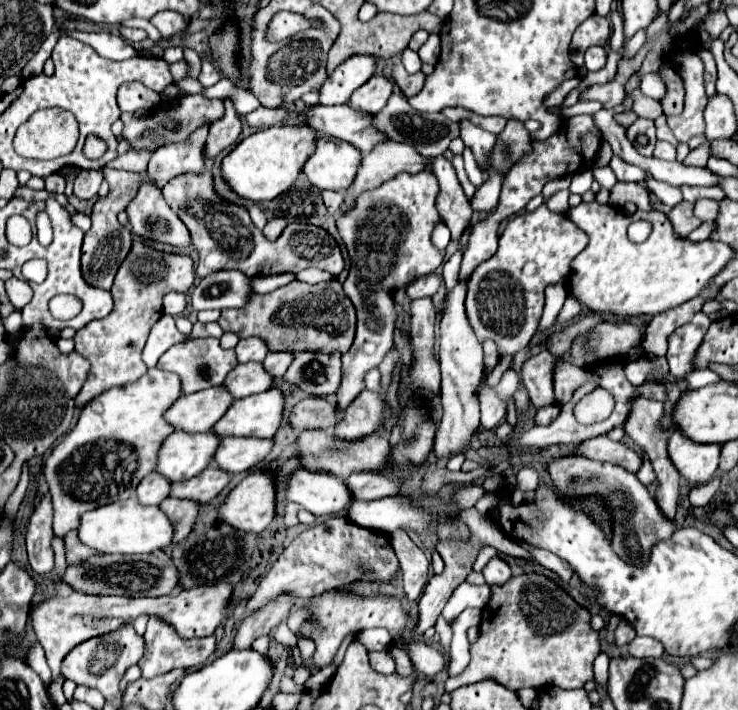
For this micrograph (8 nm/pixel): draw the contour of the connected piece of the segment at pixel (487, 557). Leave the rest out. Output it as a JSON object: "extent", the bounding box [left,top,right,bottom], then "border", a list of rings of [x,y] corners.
{"extent":[473,547,497,571],"border":[[[483,547],[483,551],[479,553],[479,557],[477,557],[477,561],[473,563],[473,571],[481,571],[493,557],[497,555],[497,551],[495,549],[491,549],[491,547]]]}

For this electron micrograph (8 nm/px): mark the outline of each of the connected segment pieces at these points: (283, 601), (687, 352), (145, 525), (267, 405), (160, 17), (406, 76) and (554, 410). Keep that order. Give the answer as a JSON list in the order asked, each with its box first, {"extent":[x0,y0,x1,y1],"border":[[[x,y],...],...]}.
[{"extent":[233,595,299,649],"border":[[[281,595],[279,599],[271,599],[271,603],[263,605],[259,611],[253,611],[251,615],[247,615],[237,629],[233,649],[249,649],[257,637],[269,635],[273,627],[277,627],[281,621],[287,619],[289,611],[297,603],[299,601],[293,595]]]},{"extent":[667,313,711,393],"border":[[[695,313],[695,317],[685,323],[683,327],[677,327],[669,341],[669,351],[667,351],[667,361],[671,367],[673,377],[677,379],[677,387],[681,393],[689,391],[687,375],[695,371],[695,351],[699,349],[699,343],[703,343],[703,335],[707,333],[707,327],[711,325],[709,317],[705,313]]]},{"extent":[77,497,175,553],"border":[[[131,497],[87,511],[81,517],[77,531],[79,539],[99,553],[151,553],[157,549],[167,549],[175,529],[171,527],[171,519],[167,519],[157,505],[143,507],[141,503],[135,503],[135,497]]]},{"extent":[213,387,285,437],"border":[[[271,387],[259,395],[233,401],[229,411],[215,423],[213,431],[219,437],[273,437],[281,425],[283,411],[285,393],[279,387]]]},{"extent":[151,11,189,39],"border":[[[161,11],[151,19],[151,23],[161,31],[161,35],[165,39],[169,39],[171,35],[177,35],[177,33],[181,33],[181,31],[185,31],[189,27],[185,17],[181,13],[177,13],[177,11]]]},{"extent":[393,61,425,97],"border":[[[397,61],[395,67],[393,67],[393,81],[401,87],[401,91],[405,93],[405,97],[413,97],[417,95],[421,89],[423,89],[423,83],[425,83],[425,73],[419,71],[419,73],[407,73],[405,67]]]},{"extent":[535,405,559,425],"border":[[[557,405],[543,407],[543,409],[539,409],[537,415],[535,415],[535,425],[551,425],[557,415],[559,415],[559,407],[557,407]]]}]

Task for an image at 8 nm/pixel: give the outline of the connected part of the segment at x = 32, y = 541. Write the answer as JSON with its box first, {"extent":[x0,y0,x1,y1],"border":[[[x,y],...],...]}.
{"extent":[25,493,53,575],"border":[[[45,493],[41,503],[35,507],[29,527],[27,527],[25,542],[26,551],[29,555],[29,565],[35,573],[47,575],[53,569],[53,507],[51,507],[51,495]]]}

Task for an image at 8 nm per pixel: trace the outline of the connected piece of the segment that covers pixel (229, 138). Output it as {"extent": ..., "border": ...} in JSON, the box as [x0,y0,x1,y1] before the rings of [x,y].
{"extent":[207,99,241,157],"border":[[[225,99],[225,117],[221,121],[215,121],[209,127],[209,137],[207,137],[207,155],[217,157],[223,149],[231,147],[241,133],[241,117],[237,115],[233,103]]]}

